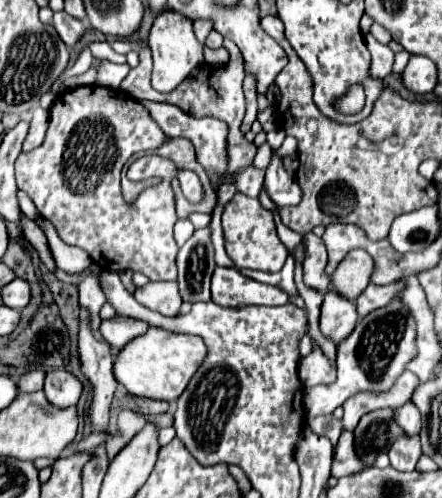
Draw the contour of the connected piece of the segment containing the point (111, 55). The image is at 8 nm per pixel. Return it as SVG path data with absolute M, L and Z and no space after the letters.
M93 41L89 43L89 49L93 53L93 57L101 57L101 59L109 59L113 63L123 63L125 55L119 55L113 51L113 47L109 45L109 41Z

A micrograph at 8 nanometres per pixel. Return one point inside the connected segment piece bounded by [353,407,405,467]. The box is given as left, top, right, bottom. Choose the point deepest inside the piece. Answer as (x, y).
(377, 430)

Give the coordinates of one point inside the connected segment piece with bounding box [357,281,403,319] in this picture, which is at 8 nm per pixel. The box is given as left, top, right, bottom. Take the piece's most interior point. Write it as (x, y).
(374, 297)

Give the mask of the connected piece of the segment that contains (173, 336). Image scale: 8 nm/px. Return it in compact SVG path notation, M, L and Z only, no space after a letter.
M151 327L139 339L129 341L115 359L117 381L137 397L175 401L187 387L189 379L195 375L197 367L207 357L205 341L197 335L171 333L161 327Z

